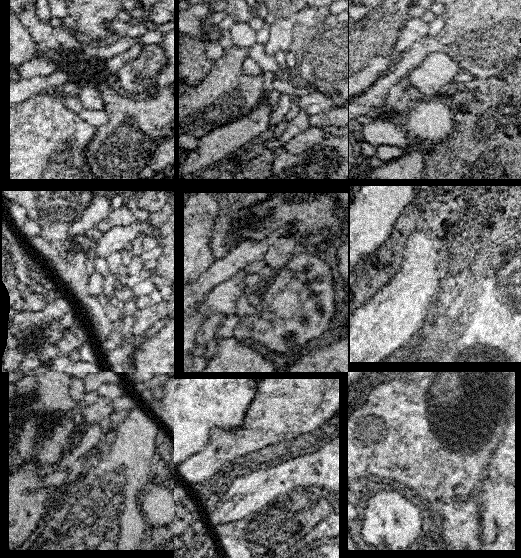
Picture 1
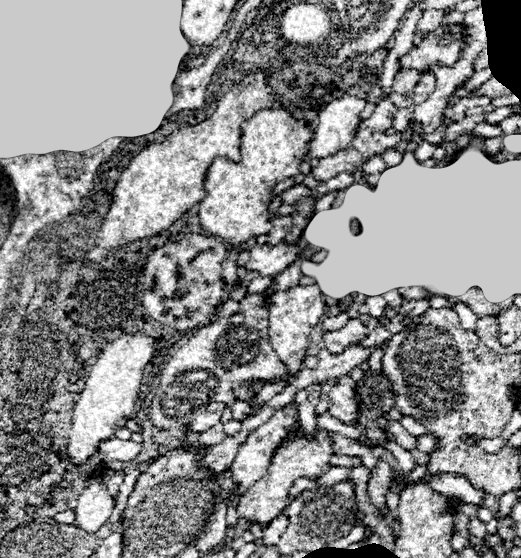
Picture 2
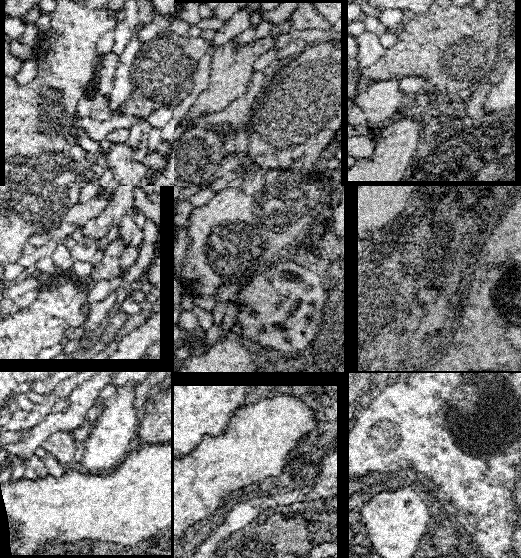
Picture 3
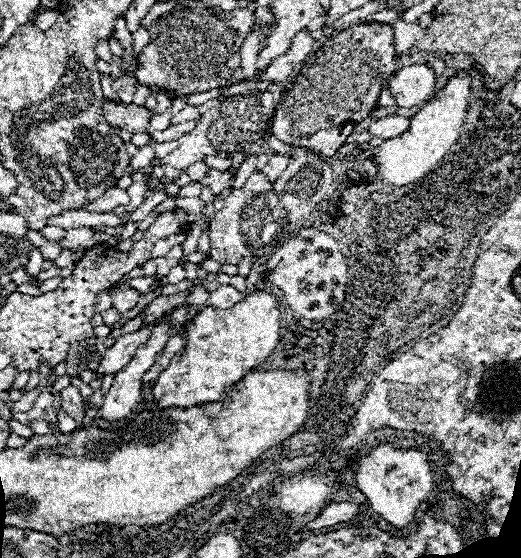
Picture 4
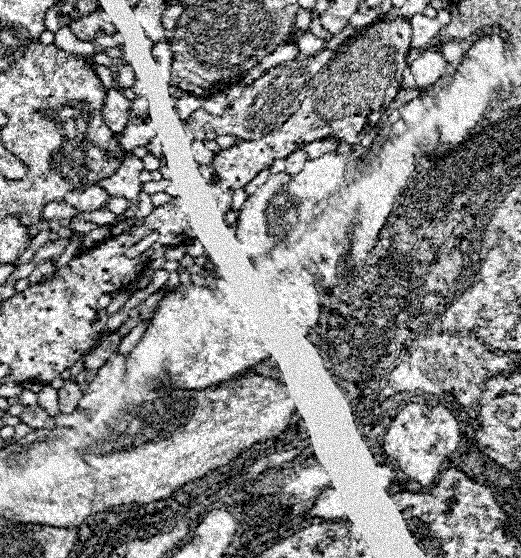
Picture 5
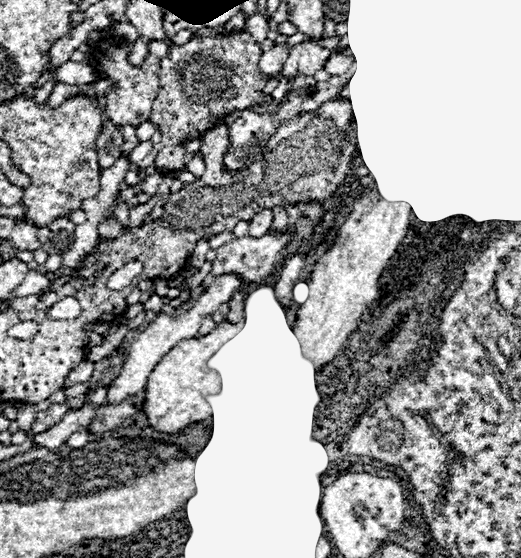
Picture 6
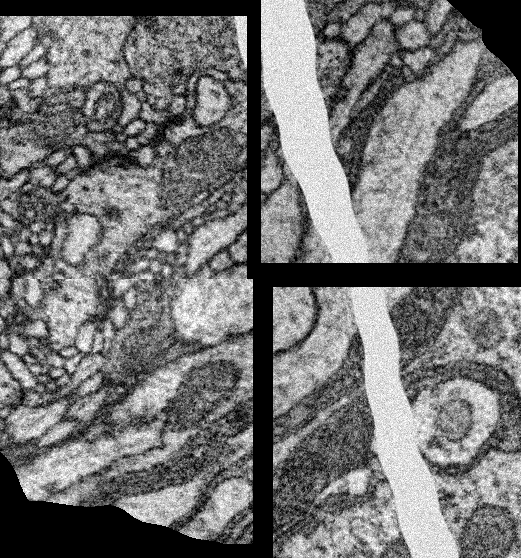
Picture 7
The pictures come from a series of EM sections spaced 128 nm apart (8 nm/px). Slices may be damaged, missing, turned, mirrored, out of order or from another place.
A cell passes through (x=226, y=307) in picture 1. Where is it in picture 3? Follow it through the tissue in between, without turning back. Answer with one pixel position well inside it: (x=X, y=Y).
(x=133, y=348)

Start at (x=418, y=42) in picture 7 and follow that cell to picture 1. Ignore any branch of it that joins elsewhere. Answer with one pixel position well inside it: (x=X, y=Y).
(x=438, y=70)

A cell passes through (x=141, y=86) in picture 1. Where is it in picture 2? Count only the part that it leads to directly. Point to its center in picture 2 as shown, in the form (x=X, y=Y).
(x=378, y=484)

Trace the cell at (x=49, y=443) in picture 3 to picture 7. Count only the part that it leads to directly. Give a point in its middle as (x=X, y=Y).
(x=94, y=364)

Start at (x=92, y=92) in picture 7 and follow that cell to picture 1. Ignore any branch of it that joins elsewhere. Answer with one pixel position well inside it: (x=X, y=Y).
(x=169, y=151)

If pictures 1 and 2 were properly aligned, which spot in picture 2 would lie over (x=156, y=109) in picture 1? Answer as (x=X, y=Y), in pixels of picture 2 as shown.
(x=355, y=432)

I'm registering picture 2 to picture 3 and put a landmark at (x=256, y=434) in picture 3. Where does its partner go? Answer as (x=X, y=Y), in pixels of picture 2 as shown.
(x=184, y=176)

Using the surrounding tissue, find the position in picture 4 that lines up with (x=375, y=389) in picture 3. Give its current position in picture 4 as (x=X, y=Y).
(x=395, y=359)

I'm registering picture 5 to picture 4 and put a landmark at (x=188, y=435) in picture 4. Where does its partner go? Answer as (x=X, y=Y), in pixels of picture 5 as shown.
(x=198, y=419)

